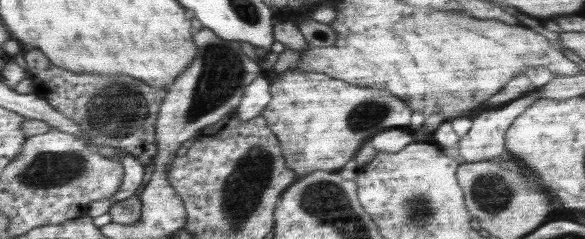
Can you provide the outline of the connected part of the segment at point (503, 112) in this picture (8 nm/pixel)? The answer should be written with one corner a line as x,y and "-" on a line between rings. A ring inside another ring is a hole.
527,93
509,105
481,111
466,135
460,137
459,153
466,162
489,160
504,153
504,135
520,113
535,101
537,93

